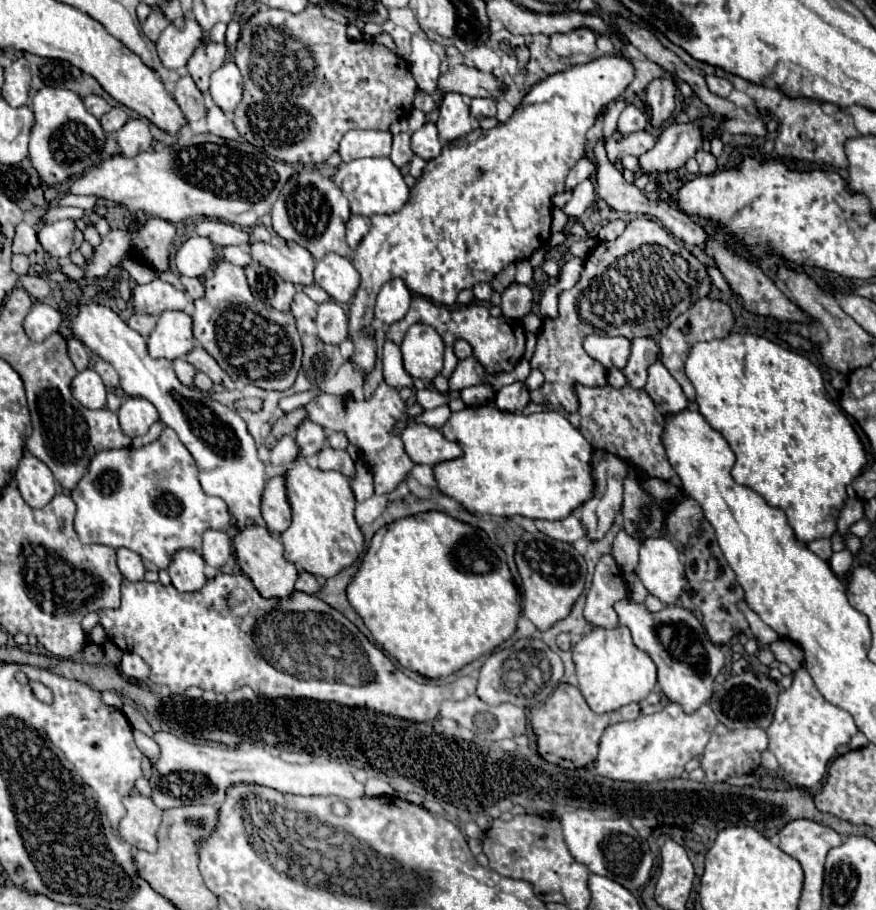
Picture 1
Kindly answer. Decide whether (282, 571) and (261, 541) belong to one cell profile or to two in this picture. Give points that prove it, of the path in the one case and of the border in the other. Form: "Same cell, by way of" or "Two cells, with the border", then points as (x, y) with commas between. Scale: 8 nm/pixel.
Same cell, by way of (277, 571)

